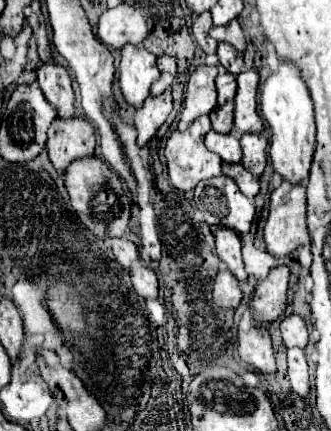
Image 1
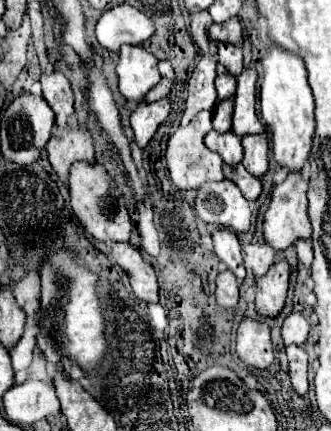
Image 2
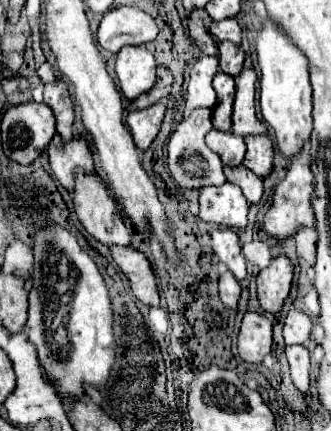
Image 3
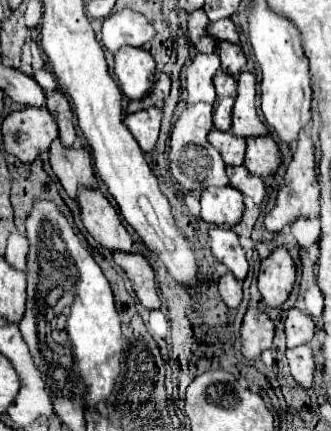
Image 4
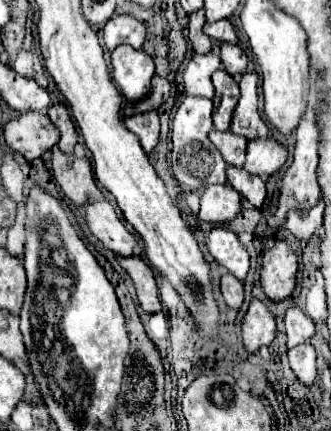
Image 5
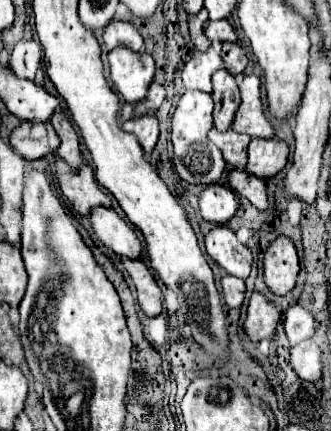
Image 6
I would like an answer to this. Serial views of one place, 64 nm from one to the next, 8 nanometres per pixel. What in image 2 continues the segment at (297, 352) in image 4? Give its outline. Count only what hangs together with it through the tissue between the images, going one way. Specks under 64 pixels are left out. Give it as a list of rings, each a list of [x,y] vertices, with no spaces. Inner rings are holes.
[[[288,346],[286,354],[288,354],[288,362],[290,362],[292,388],[300,396],[304,396],[308,392],[308,356],[302,346]]]

